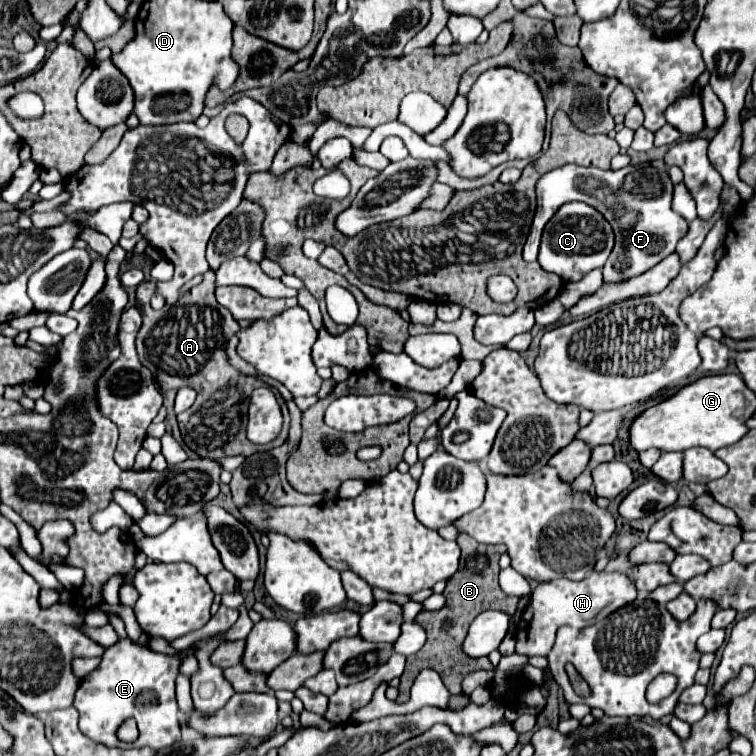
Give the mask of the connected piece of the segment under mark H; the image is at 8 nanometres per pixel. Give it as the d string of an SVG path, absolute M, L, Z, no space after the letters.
M592 572L580 582L572 582L566 578L540 582L532 592L532 604L524 610L518 624L516 652L526 656L548 656L556 638L556 630L560 626L568 624L572 628L586 628L634 600L636 586L626 572Z

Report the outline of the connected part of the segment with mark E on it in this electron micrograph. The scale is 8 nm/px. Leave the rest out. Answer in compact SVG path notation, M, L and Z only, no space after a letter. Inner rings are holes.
M128 638L118 640L114 646L110 646L104 652L102 662L98 664L98 668L94 668L80 682L80 688L78 688L76 698L74 698L74 708L80 712L80 730L84 734L88 734L92 740L96 740L96 742L100 742L104 746L116 746L116 748L150 746L154 750L160 750L160 748L166 748L166 746L178 742L180 740L180 722L178 722L178 704L176 704L176 696L174 696L174 680L176 680L178 668L180 668L180 656L158 654L158 652L154 652L150 648L142 648L142 646L134 644ZM130 716L136 718L140 736L132 744L124 744L124 742L120 742L116 738L116 730Z

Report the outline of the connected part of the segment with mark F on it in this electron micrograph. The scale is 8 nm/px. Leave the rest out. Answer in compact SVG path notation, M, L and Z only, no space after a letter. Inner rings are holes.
M664 160L630 164L622 170L600 170L592 166L576 166L566 164L544 174L536 184L538 208L534 214L534 222L524 244L524 260L534 262L538 258L542 230L548 220L556 214L556 210L566 202L586 202L594 206L614 228L616 244L614 250L604 264L604 284L622 282L632 276L644 274L648 268L654 268L660 260L676 250L678 240L688 232L686 220L670 208L672 202L672 180L668 176L668 168Z

